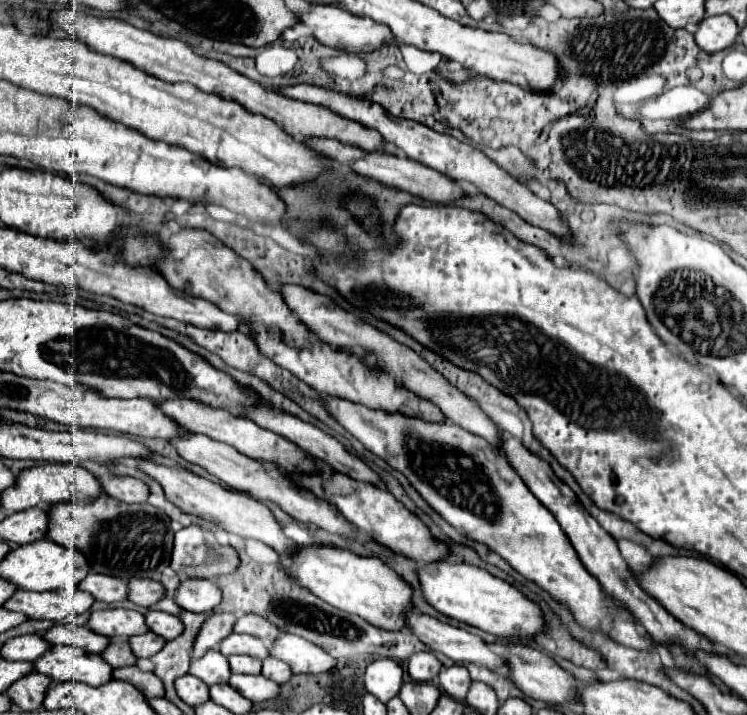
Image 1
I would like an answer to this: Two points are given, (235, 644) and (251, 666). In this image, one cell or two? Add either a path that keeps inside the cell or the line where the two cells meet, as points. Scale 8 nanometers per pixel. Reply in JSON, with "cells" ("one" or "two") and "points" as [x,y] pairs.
{"cells":"two","points":[[228,658],[232,655],[249,655],[250,657],[256,657],[256,659],[263,660]]}

